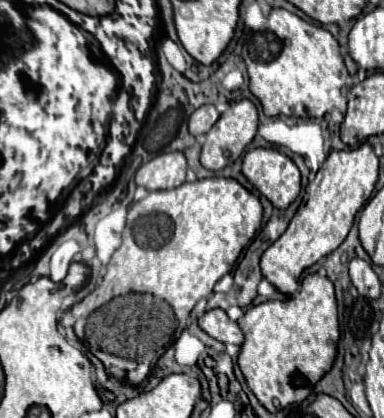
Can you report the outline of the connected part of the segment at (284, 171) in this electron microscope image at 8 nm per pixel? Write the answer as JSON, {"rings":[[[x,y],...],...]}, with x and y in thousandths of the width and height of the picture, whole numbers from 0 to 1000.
{"rings":[[[716,356],[643,361],[628,409],[638,428],[721,500],[747,500],[784,457],[773,395]]]}

